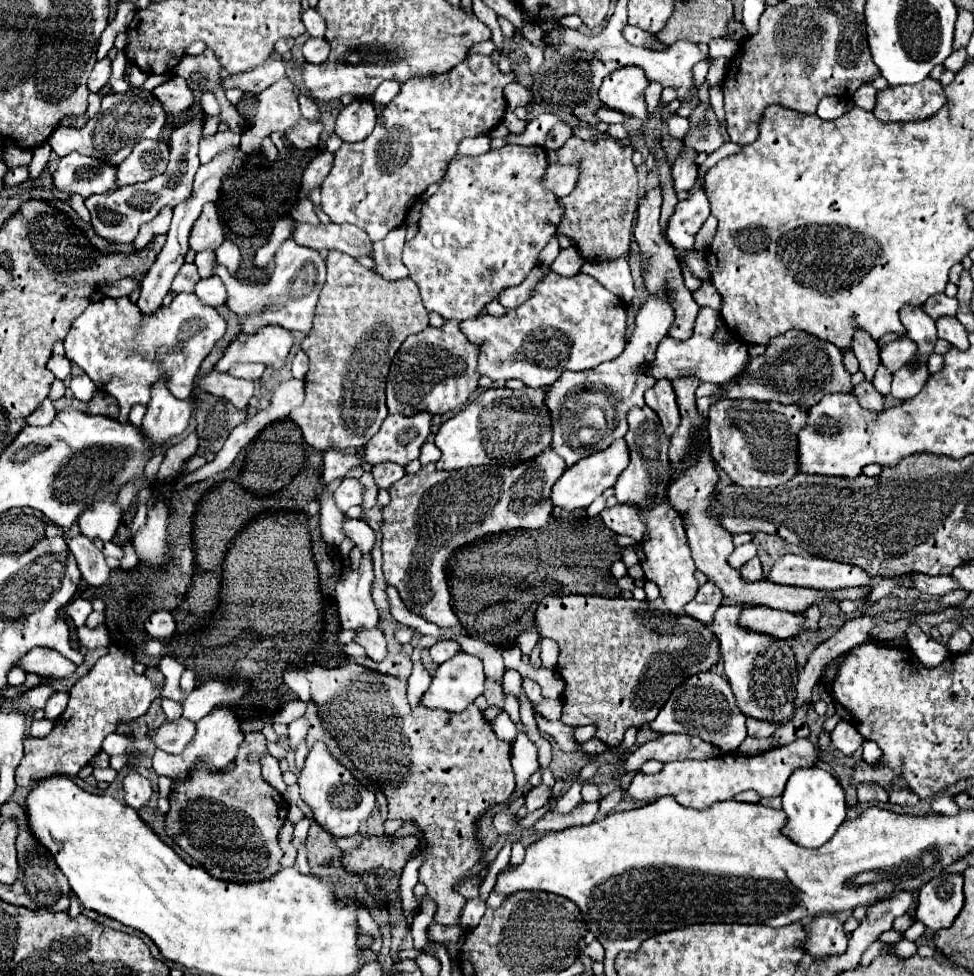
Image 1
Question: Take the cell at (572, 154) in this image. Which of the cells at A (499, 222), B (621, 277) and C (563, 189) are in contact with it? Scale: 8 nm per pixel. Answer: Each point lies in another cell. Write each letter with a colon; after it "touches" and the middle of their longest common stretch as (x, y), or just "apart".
A: touches (560, 216)
B: touches (606, 262)
C: touches (577, 177)

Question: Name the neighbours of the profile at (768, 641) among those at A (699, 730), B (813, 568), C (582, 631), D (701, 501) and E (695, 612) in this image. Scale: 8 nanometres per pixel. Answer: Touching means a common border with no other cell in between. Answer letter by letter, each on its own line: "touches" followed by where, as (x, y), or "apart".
A: touches (734, 696)
B: apart
C: touches (718, 641)
D: touches (733, 605)
E: touches (714, 614)

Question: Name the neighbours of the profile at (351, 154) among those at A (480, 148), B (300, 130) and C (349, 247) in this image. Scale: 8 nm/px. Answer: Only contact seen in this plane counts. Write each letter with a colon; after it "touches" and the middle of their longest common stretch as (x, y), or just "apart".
A: touches (467, 137)
B: apart
C: touches (354, 225)

